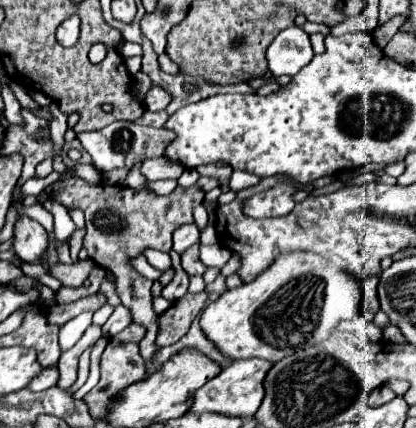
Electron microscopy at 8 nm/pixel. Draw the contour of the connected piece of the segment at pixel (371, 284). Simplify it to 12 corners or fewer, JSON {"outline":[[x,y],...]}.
{"outline":[[377,277],[365,279],[363,307],[371,321],[377,313]]}

